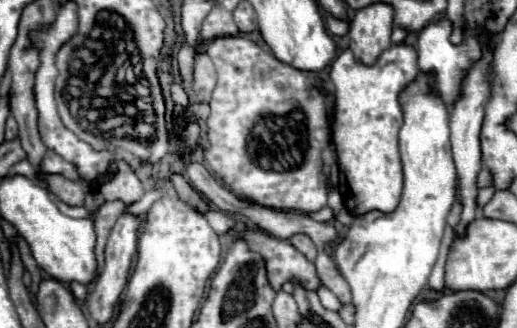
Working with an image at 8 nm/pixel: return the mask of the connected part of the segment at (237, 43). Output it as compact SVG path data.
M238 35L238 37L218 37L214 39L208 49L206 49L208 57L212 59L216 71L218 71L218 85L212 93L210 99L210 117L206 121L206 133L208 133L208 141L210 147L204 151L204 161L206 167L210 169L210 173L222 181L236 197L250 201L250 203L258 203L276 211L302 211L302 213L312 213L312 211L320 211L322 207L326 207L328 201L328 187L326 187L326 177L322 173L322 149L328 145L330 141L330 127L328 127L328 117L326 117L326 107L324 107L324 99L322 93L310 83L310 79L294 69L292 65L286 65L282 61L278 61L274 55L266 53L262 47L258 47L256 43L252 43L250 39Z

